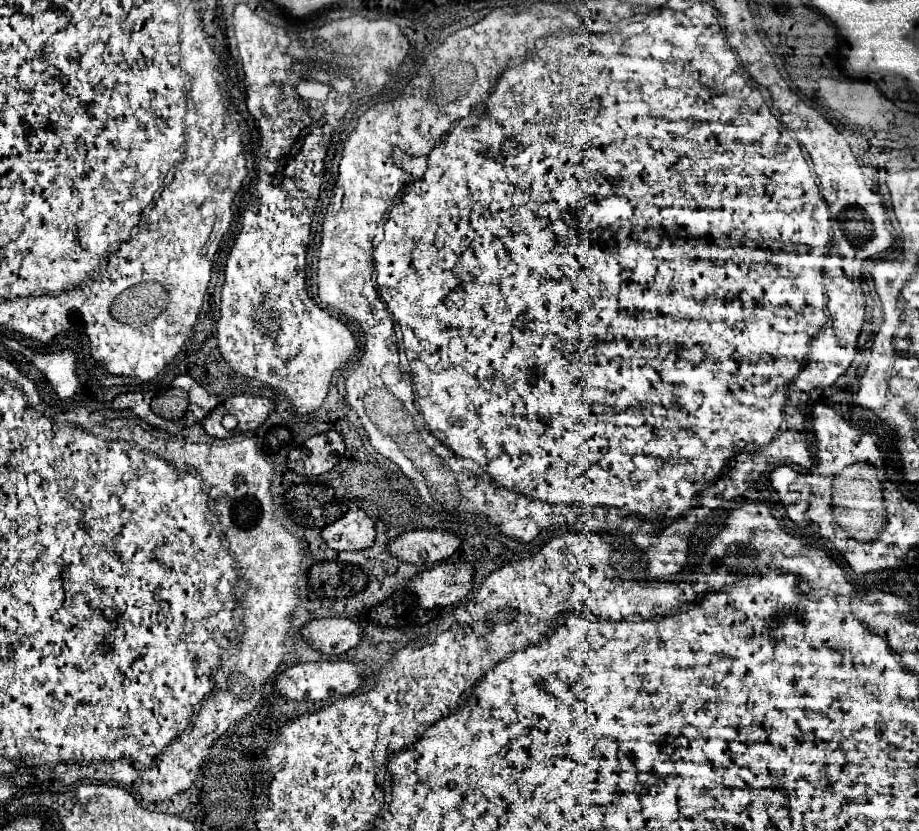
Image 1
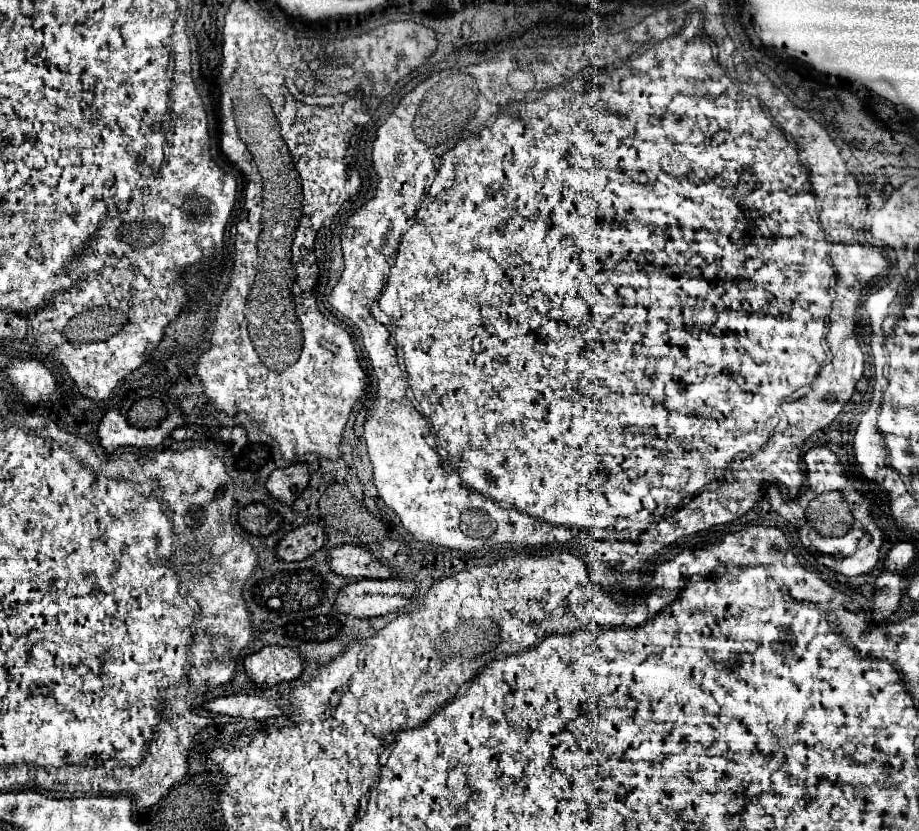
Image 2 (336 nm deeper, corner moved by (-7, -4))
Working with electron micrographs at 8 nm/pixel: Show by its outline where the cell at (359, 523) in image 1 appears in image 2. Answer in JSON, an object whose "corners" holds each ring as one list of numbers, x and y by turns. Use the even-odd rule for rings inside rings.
{"corners":[[316,523,300,525,294,531,286,533,284,539,276,545,276,557,280,561,302,561,310,553,318,551,326,541,324,529]]}

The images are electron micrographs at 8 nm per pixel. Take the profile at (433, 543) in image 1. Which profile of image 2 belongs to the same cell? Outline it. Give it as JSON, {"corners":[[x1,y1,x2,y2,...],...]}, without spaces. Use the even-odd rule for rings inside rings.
{"corners":[[338,545,328,551,328,565,342,577,390,579,394,571,378,563,366,549,356,545]]}

